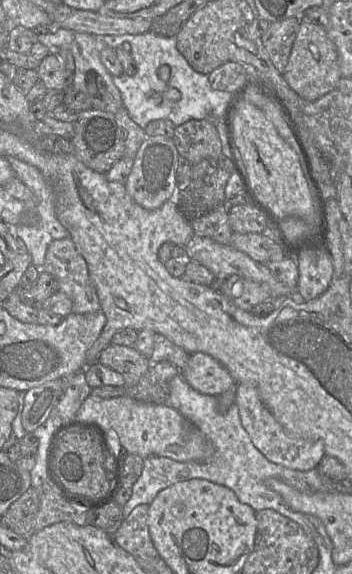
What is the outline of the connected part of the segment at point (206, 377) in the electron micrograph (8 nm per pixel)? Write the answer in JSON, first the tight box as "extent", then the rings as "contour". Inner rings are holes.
{"extent":[180,352,237,396],"contour":[[[203,352],[190,354],[186,367],[180,373],[193,389],[205,395],[219,396],[234,390],[237,385],[220,362]]]}

